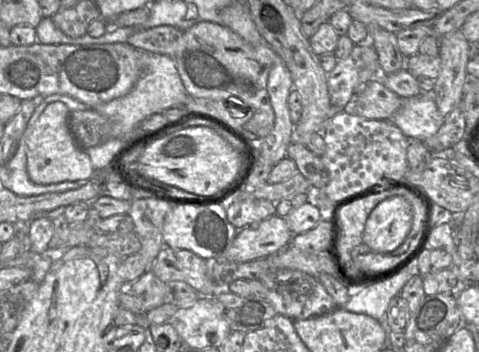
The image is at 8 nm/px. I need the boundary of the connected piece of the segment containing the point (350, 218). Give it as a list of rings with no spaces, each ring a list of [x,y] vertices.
[[[395,187],[390,190],[373,194],[356,201],[353,201],[347,205],[339,207],[333,216],[331,222],[332,228],[332,252],[333,254],[340,252],[341,260],[336,259],[336,267],[339,275],[345,280],[358,280],[365,278],[367,276],[376,274],[383,271],[392,265],[399,262],[408,254],[408,249],[403,250],[400,254],[384,254],[384,253],[372,253],[360,246],[360,236],[362,230],[364,229],[367,217],[371,210],[378,205],[384,199],[392,196],[402,196],[404,197],[412,207],[412,226],[411,230],[403,241],[404,243],[409,243],[415,233],[420,230],[421,221],[423,219],[424,208],[421,200],[409,192],[407,189],[402,187]]]

